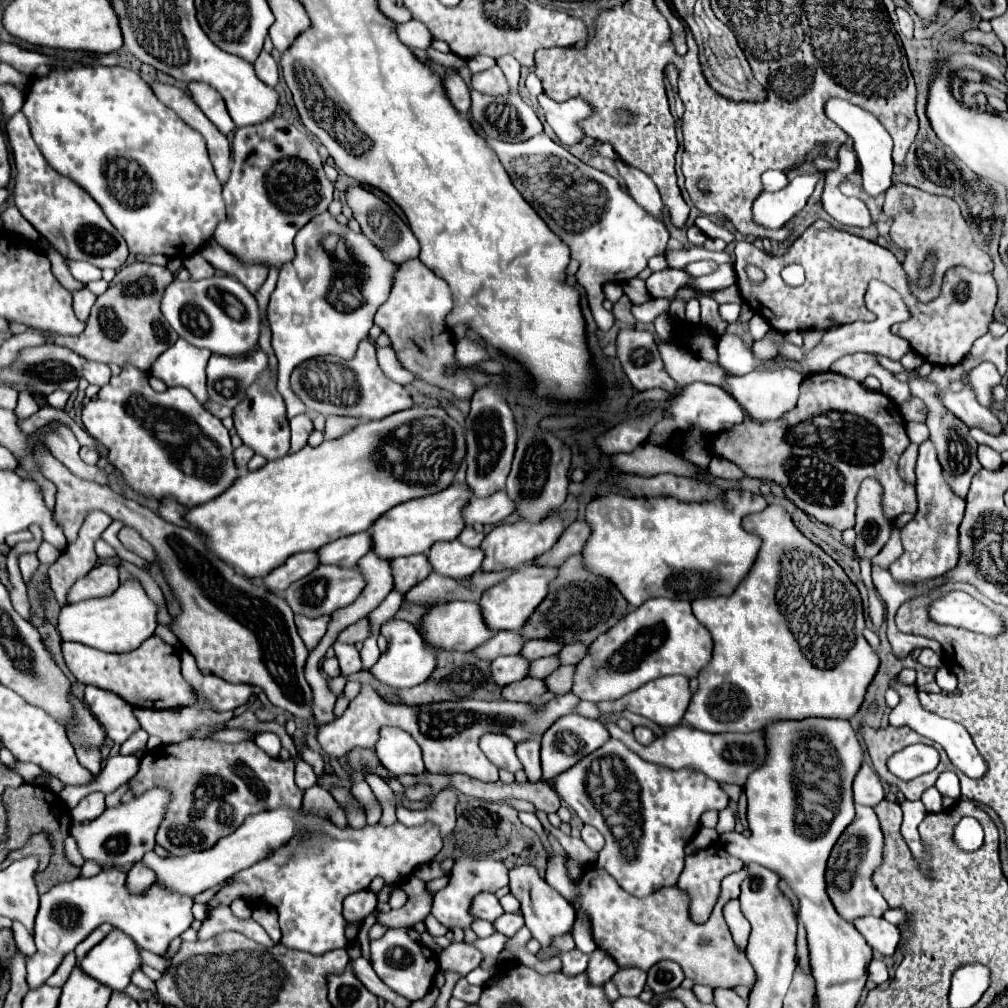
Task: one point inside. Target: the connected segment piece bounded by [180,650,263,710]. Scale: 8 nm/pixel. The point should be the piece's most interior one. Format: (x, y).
(221, 695)

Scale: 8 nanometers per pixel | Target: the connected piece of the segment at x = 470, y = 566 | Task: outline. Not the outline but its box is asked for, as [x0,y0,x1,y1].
[429,540,483,580]

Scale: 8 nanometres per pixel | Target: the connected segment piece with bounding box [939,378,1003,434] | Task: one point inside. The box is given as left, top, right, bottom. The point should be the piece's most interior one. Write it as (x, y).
(963, 404)

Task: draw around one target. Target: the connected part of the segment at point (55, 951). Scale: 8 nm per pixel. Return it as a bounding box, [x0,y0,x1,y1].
[27,868,193,990]

